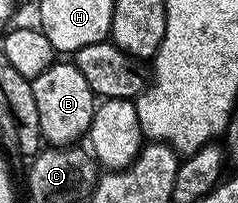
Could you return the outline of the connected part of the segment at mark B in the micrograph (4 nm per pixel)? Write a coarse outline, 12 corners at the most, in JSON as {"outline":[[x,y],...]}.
{"outline":[[74,62],[31,80],[39,134],[52,147],[80,142],[97,96]]}

